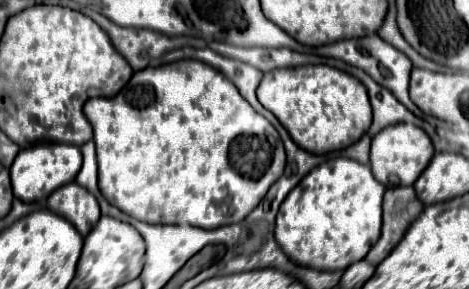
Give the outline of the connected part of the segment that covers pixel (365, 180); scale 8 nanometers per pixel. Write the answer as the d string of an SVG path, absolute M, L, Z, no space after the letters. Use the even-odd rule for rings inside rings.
M333 158L313 168L283 200L275 240L283 252L299 266L315 270L345 270L355 260L363 260L381 236L381 200L385 186L379 184L371 168L351 158Z

